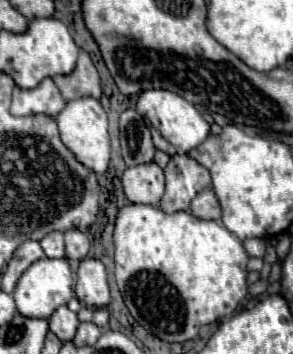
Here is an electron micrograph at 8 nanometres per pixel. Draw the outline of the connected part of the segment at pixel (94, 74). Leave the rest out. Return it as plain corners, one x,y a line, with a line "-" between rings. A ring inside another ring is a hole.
80,51
76,69
66,77
56,75
54,83
60,89
64,101
72,101
76,97
100,99
100,95
102,95
98,71
96,71
96,67
94,67
94,63
92,63
92,59
88,57
86,51

